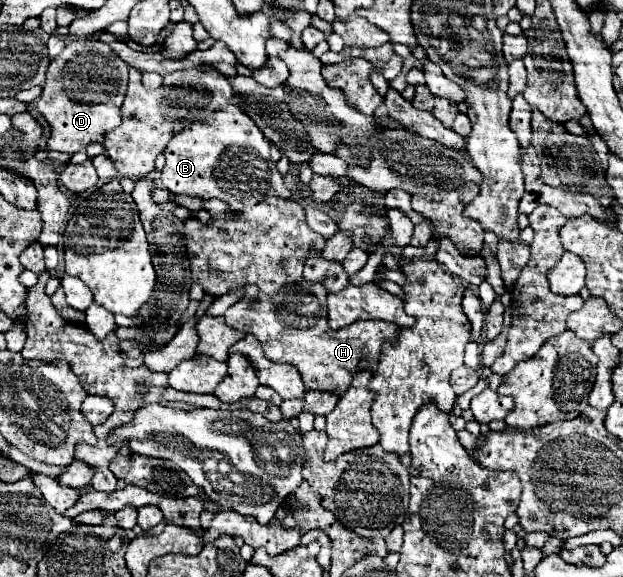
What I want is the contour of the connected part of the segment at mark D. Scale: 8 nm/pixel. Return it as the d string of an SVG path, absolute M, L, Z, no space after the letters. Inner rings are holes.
M69 40L63 52L49 64L43 94L37 104L37 110L51 126L51 136L47 140L49 150L75 154L91 142L103 142L105 132L117 128L121 124L121 104L127 90L127 72L129 64L125 64L101 40ZM105 80L115 80L115 84Z

